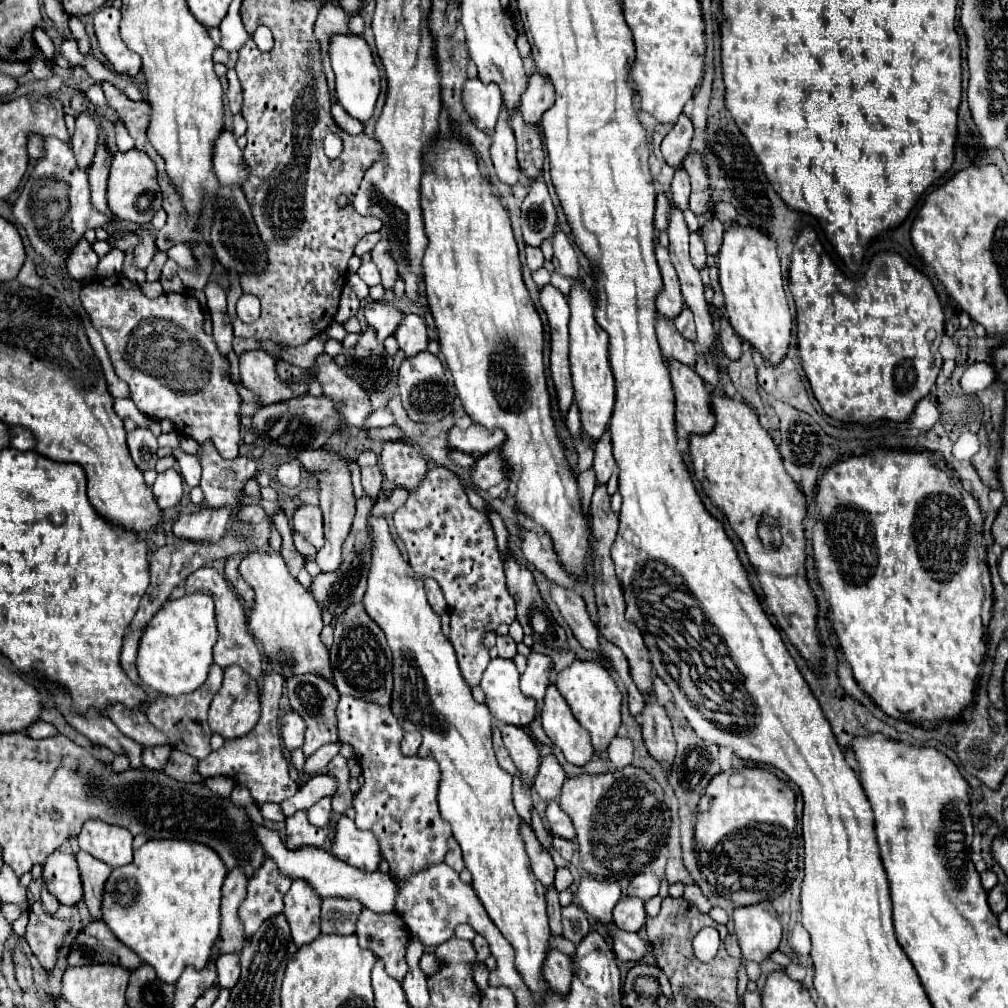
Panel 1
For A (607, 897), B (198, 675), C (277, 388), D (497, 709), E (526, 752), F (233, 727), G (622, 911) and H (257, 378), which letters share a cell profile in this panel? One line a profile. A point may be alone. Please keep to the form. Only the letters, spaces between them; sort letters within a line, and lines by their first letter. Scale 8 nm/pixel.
A
B
C H
D
E
F
G

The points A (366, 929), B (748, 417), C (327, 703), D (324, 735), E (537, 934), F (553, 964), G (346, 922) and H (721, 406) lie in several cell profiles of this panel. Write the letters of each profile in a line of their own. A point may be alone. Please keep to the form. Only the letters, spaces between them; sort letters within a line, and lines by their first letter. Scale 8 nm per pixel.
A
B H
C D
E
F
G

